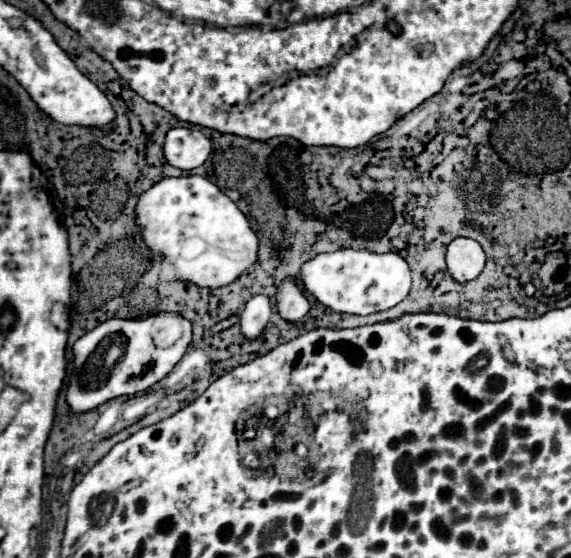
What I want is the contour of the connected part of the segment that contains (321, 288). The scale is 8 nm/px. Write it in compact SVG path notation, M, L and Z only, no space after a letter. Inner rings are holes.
M337 249L335 253L319 253L301 265L301 287L307 295L315 297L317 303L349 315L369 315L395 307L403 301L411 289L411 271L407 261L395 253L373 253L373 251L353 251ZM337 259L351 259L353 263L337 263Z

